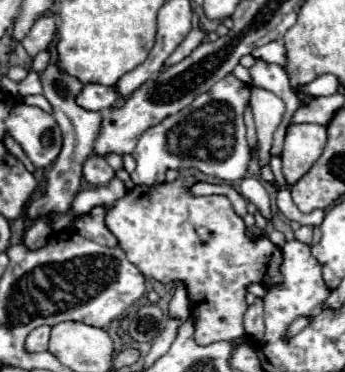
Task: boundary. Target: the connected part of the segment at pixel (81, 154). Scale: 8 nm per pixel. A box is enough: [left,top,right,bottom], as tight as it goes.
[27,47,103,221]

